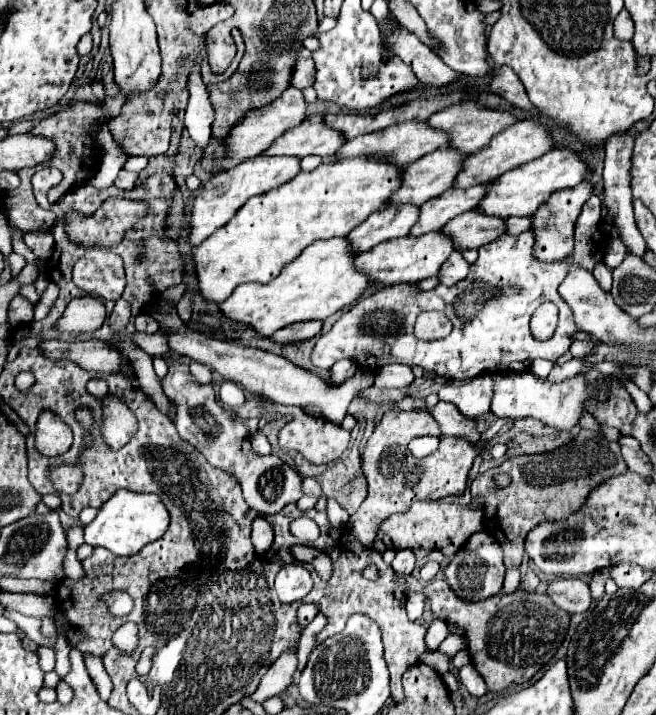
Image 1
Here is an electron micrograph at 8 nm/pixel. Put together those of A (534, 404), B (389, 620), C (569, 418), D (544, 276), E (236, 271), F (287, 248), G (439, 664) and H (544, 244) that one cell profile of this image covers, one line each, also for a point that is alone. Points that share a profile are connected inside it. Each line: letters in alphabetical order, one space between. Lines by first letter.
A C
B
D
E F
G
H

